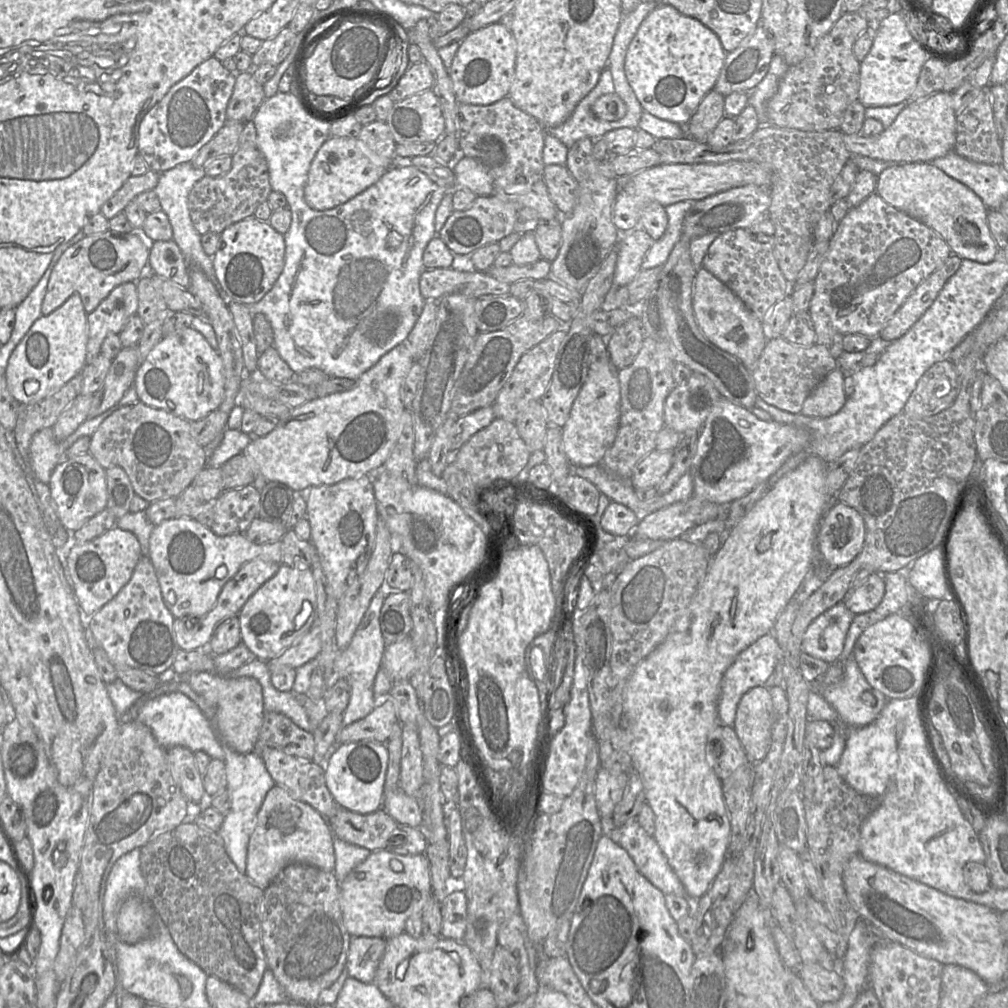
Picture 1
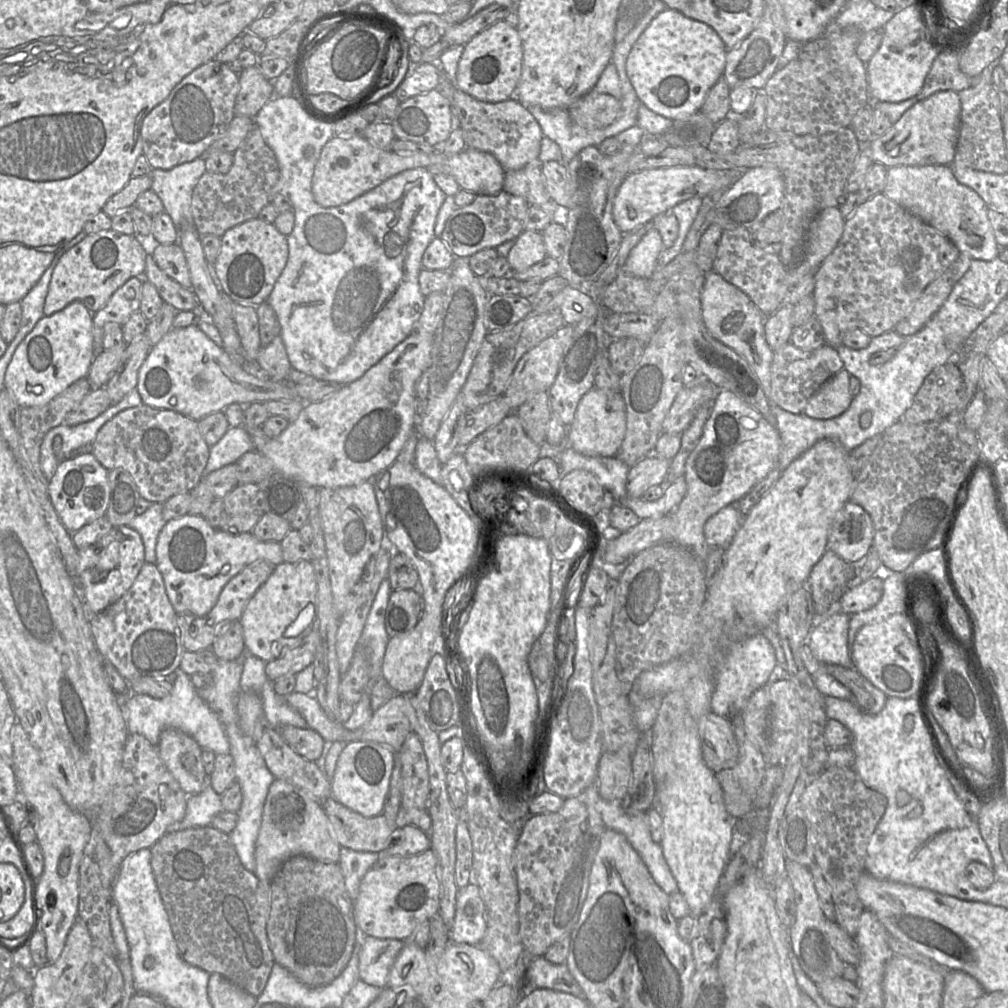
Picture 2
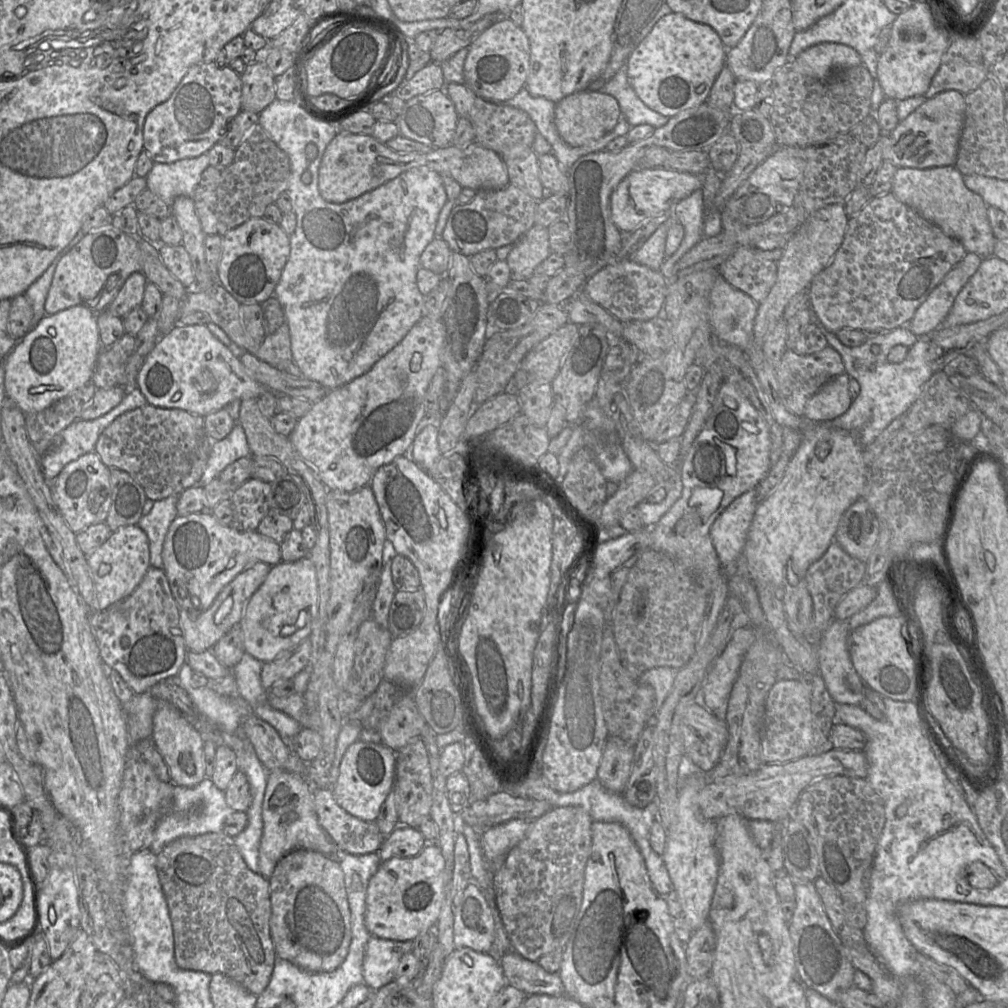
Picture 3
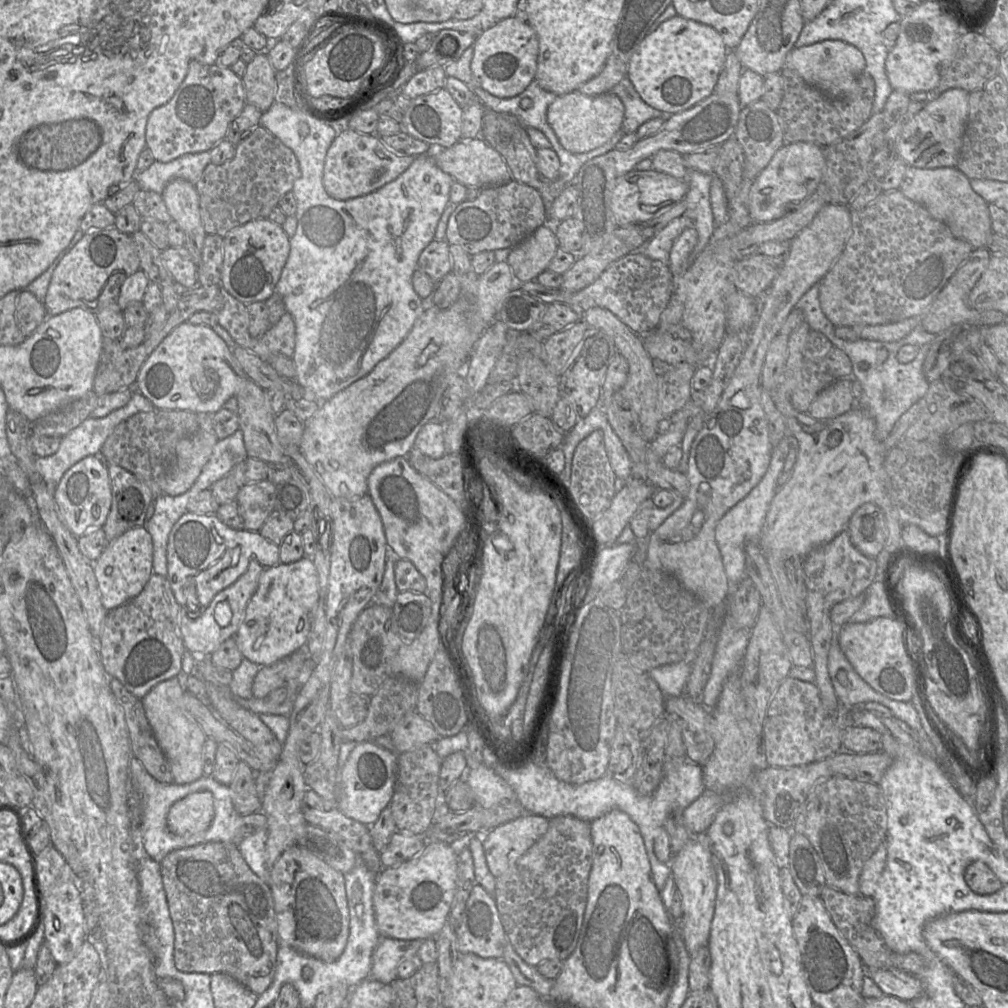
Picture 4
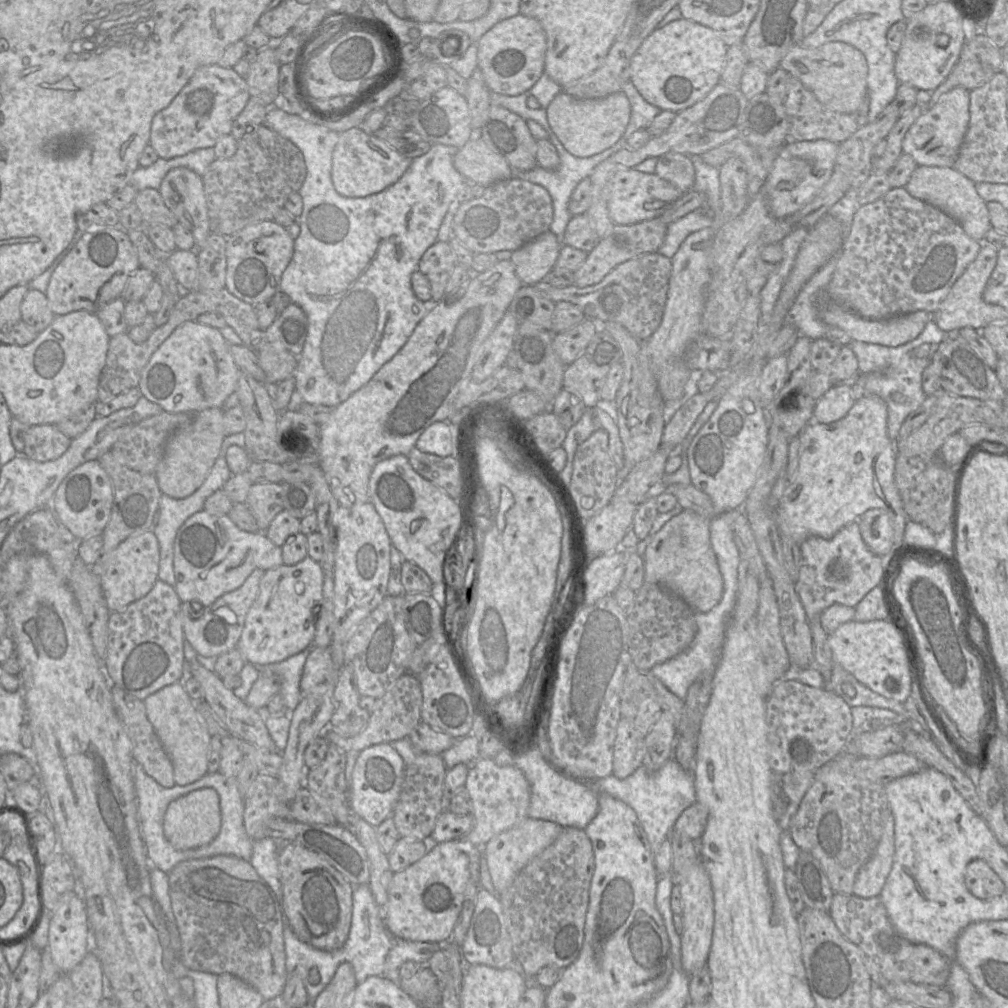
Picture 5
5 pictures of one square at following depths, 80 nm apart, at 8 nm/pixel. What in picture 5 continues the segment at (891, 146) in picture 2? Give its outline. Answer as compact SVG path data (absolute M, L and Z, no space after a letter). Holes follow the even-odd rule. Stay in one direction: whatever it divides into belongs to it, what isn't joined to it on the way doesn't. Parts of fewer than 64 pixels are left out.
M957 86L917 118L904 136L903 153L913 157L918 166L953 167L970 120L970 91Z

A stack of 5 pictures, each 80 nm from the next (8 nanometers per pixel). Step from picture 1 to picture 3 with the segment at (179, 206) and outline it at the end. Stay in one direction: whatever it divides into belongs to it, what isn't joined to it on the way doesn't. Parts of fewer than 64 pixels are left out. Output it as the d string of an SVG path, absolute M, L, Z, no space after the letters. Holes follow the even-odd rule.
M202 154L194 158L181 159L173 163L153 163L153 166L146 176L146 189L157 195L169 207L174 199L179 196L190 197L200 181L202 172L209 166L208 154Z

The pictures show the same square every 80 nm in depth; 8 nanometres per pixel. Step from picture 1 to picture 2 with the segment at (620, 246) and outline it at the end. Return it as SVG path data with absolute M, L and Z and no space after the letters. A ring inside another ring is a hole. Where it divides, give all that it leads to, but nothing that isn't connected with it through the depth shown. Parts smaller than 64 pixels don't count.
M651 227L630 251L622 271L641 278L650 278L657 269L657 259L664 249L659 231Z

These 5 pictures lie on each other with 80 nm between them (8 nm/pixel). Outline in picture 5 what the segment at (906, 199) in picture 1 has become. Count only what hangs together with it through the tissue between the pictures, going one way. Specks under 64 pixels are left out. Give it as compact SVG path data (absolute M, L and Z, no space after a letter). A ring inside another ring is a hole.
M917 166L905 186L914 198L931 204L955 219L972 239L984 242L989 229L989 213L986 202L979 196L975 183L953 167Z

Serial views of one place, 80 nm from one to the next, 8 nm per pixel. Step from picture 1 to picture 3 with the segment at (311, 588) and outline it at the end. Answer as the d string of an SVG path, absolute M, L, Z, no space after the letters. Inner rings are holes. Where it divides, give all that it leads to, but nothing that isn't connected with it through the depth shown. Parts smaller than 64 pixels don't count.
M309 556L295 562L281 561L278 564L271 566L266 579L251 596L244 608L239 626L242 631L245 652L249 653L262 663L270 662L284 651L293 649L301 641L309 638L313 621L316 619L318 619L318 585L314 563ZM301 610L306 610L308 612L308 619L306 622L298 620L299 612ZM286 625L296 625L298 629L291 636L284 637L281 635L281 629Z

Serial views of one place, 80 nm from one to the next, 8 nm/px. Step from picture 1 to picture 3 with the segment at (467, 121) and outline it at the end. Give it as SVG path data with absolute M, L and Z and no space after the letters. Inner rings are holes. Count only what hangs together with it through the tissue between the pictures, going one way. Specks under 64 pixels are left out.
M447 83L445 93L453 102L460 118L466 118L475 131L474 142L503 155L515 146L532 147L534 138L539 132L530 116L523 110L510 105L492 102L477 96L465 84Z

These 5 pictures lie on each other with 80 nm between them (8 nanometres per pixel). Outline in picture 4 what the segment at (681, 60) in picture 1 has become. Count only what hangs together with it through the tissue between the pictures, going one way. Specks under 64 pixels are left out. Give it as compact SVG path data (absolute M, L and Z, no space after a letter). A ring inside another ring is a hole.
M677 14L642 39L631 56L627 76L648 105L672 115L714 92L727 53L721 34L713 27Z

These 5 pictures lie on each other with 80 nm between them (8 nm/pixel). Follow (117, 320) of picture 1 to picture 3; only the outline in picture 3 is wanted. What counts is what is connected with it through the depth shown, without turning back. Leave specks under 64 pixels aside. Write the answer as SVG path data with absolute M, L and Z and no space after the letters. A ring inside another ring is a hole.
M141 271L132 273L105 310L115 316L124 318L133 309L141 307L147 283L148 280Z

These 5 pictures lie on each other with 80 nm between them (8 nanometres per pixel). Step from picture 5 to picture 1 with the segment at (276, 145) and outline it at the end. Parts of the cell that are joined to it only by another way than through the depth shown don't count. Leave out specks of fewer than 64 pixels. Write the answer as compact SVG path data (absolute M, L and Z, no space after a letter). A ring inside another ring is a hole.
M252 120L244 122L238 146L232 157L231 169L224 175L205 175L197 181L188 196L188 208L192 223L202 236L208 232L222 231L245 218L254 216L256 208L267 201L272 191L268 164L257 146L257 133Z

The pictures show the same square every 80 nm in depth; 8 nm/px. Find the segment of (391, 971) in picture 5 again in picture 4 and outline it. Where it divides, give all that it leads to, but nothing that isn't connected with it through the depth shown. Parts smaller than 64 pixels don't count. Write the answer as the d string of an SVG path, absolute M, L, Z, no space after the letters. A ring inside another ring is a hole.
M382 937L372 953L372 965L370 977L384 984L389 984L398 979L398 966L408 959L416 959L417 952L423 940L399 940Z

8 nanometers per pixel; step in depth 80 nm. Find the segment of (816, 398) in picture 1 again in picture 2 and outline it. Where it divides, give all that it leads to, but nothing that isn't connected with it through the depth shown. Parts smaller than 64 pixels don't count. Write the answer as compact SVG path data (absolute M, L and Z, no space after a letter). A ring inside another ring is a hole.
M841 369L808 400L805 415L815 419L835 418L845 412L853 397L849 391L850 374Z

